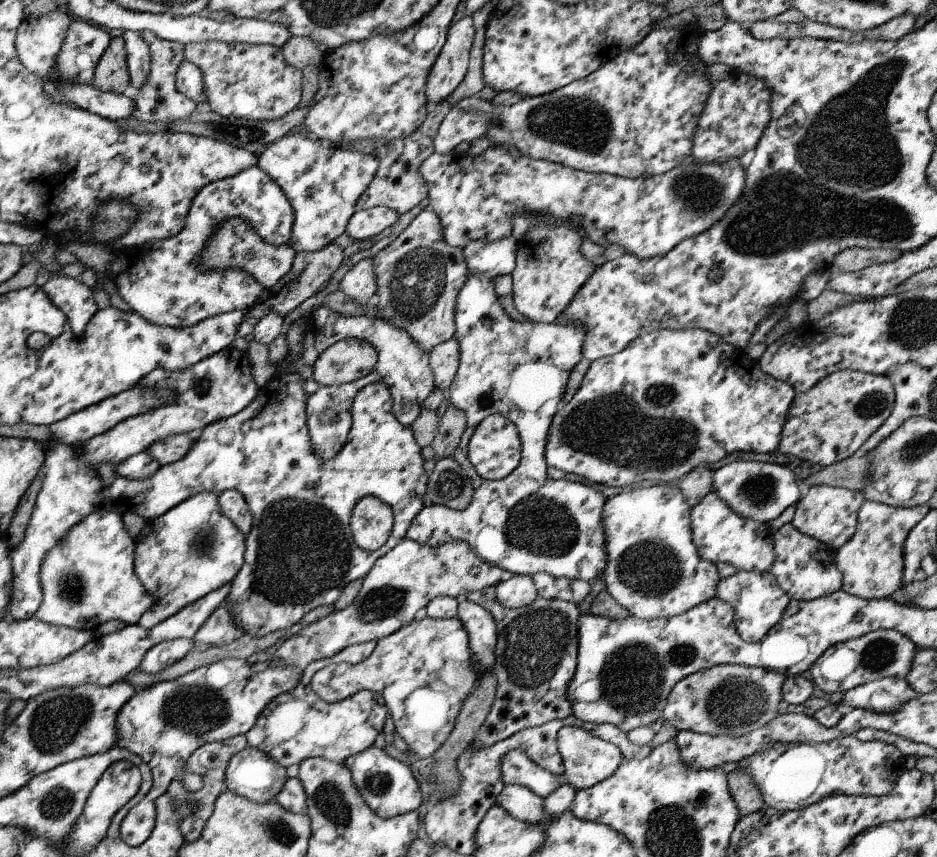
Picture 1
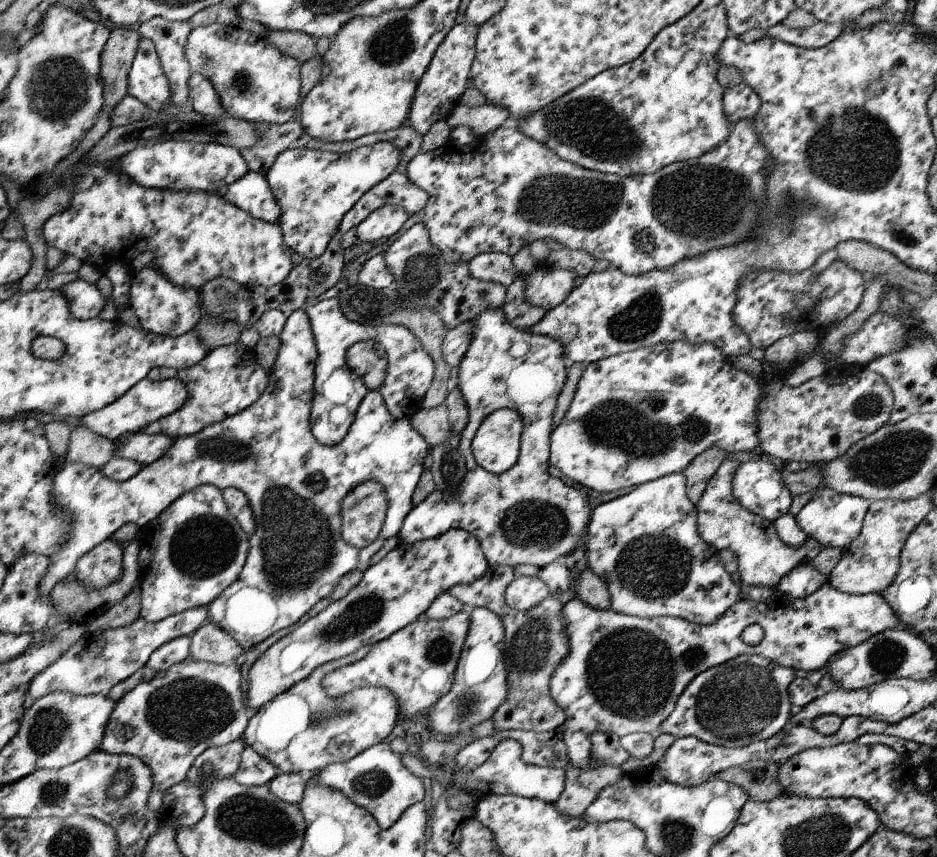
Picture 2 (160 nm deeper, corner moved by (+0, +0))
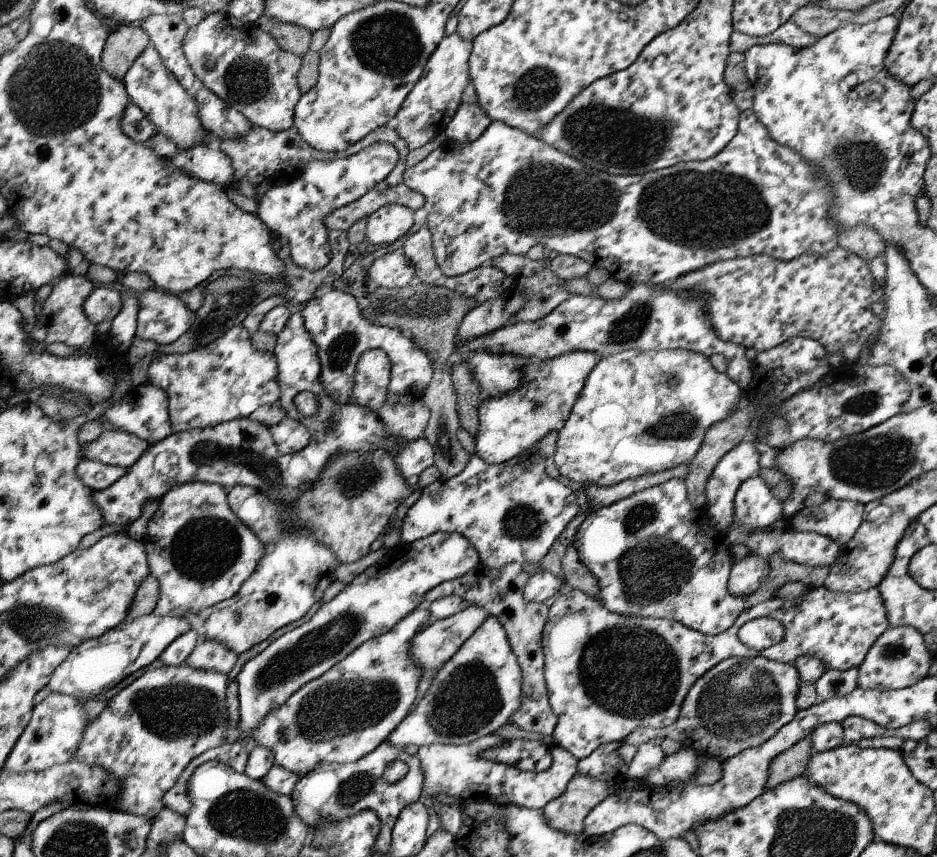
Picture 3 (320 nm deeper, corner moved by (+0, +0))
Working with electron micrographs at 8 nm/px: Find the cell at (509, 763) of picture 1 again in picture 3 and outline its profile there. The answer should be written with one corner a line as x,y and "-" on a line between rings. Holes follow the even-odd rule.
488,735
465,745
434,743
427,747
420,747
417,756
425,772
422,795
434,802
438,796
444,794
450,798
457,798
460,802
491,801
501,807
518,805
522,808
538,810
564,794
577,774
576,765
579,759
568,752
568,749
552,746
549,750
552,755
551,765
546,770
532,772
483,756
483,752
507,742
503,737

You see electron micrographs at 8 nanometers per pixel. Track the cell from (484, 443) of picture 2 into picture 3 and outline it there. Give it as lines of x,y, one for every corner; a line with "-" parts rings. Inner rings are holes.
580,349
554,359
525,363
527,378
518,391
512,392
512,396
482,399
478,405
479,427
473,434
475,454
488,464
499,465
536,446
547,434
558,432
570,418
587,376
600,359
599,354

